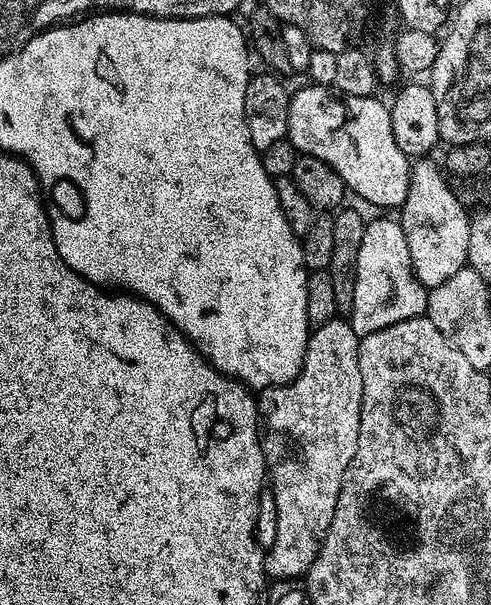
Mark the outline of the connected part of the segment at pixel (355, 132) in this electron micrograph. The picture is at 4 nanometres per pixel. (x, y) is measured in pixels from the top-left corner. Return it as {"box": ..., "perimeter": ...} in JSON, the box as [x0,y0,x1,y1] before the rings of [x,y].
{"box":[287,85,412,207],"perimeter":[[[307,85],[301,91],[292,91],[288,100],[288,133],[287,140],[301,155],[313,155],[318,161],[326,161],[338,177],[342,177],[345,188],[360,199],[373,203],[376,207],[399,207],[406,201],[412,170],[409,156],[398,149],[394,141],[394,131],[390,125],[392,116],[389,104],[383,103],[380,97],[350,97],[342,95],[332,87]]]}

